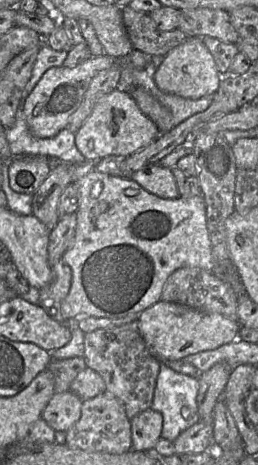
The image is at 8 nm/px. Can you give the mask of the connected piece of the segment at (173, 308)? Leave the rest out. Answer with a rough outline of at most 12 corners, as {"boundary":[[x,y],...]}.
{"boundary":[[158,301],[138,329],[155,357],[181,360],[239,337],[219,313]]}

